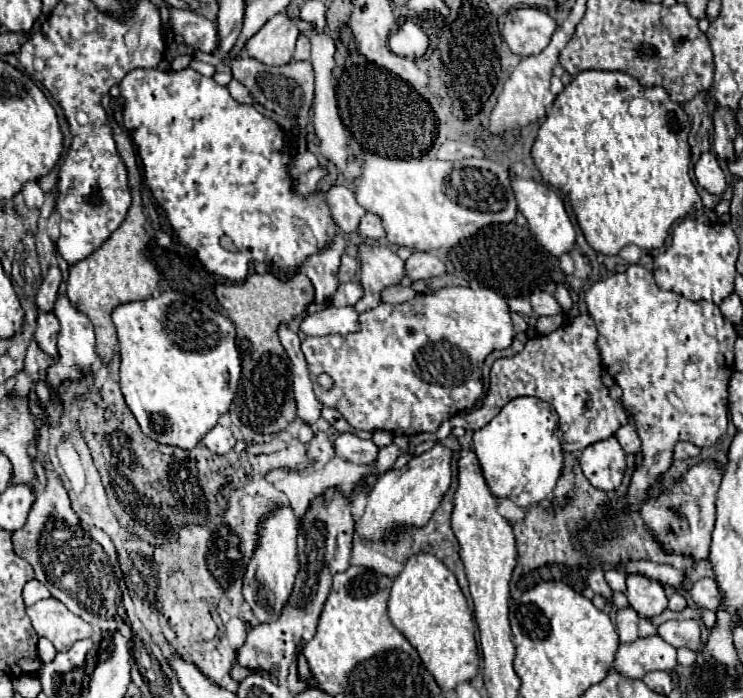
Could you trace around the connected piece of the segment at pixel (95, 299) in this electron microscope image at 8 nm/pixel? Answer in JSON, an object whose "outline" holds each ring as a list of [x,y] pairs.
{"outline":[[[109,119],[109,121],[113,127],[117,151],[119,151],[119,155],[127,167],[127,173],[129,173],[129,187],[131,187],[133,203],[127,211],[127,217],[119,225],[119,229],[113,231],[113,235],[97,251],[93,251],[89,257],[71,265],[69,279],[67,279],[67,297],[77,311],[85,313],[91,319],[91,323],[95,327],[95,335],[97,335],[97,353],[105,365],[113,359],[113,351],[117,345],[117,331],[115,331],[115,325],[111,323],[111,311],[121,303],[141,301],[141,299],[151,297],[159,285],[159,273],[153,267],[150,258],[145,255],[155,230],[149,225],[147,215],[143,213],[141,191],[139,191],[141,173],[137,169],[137,157],[133,151],[133,143],[131,143],[131,137],[127,135],[127,131],[121,129],[115,123],[115,119]]]}

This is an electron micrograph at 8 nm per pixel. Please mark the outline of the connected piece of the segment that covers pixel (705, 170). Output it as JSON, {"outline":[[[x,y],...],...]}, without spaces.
{"outline":[[[701,153],[699,161],[695,163],[695,179],[699,181],[699,185],[703,189],[707,189],[713,195],[723,195],[727,183],[725,183],[725,175],[723,169],[717,163],[717,157],[713,153]]]}

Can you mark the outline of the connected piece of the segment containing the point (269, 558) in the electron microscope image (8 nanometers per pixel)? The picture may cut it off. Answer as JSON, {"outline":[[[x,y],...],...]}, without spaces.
{"outline":[[[279,507],[275,509],[263,523],[261,523],[261,535],[257,543],[257,551],[253,559],[249,561],[245,579],[243,579],[243,597],[253,609],[253,615],[259,623],[271,623],[275,621],[291,591],[295,585],[295,575],[299,571],[299,561],[297,561],[297,531],[299,523],[291,511],[291,507]]]}

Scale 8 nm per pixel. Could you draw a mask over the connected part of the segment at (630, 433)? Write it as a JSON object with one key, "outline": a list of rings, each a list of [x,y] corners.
{"outline":[[[625,425],[621,427],[615,437],[619,439],[619,443],[623,445],[625,453],[635,453],[635,455],[641,455],[641,439],[637,435],[637,429],[633,425]]]}

